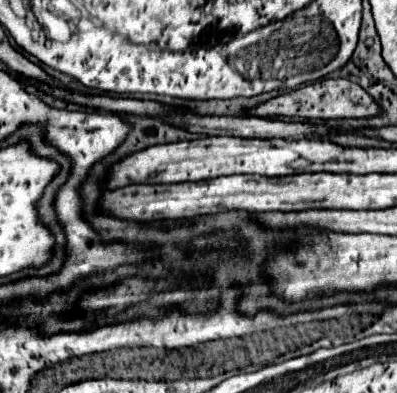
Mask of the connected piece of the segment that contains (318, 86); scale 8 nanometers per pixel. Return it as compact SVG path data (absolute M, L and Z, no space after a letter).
M319 80L313 82L309 86L297 88L289 94L281 94L261 106L257 106L255 110L251 110L251 116L261 116L261 118L269 118L269 116L297 116L297 118L319 118L319 120L337 120L337 118L367 118L367 116L375 116L379 114L379 106L371 100L371 96L357 84L349 82L349 80Z

